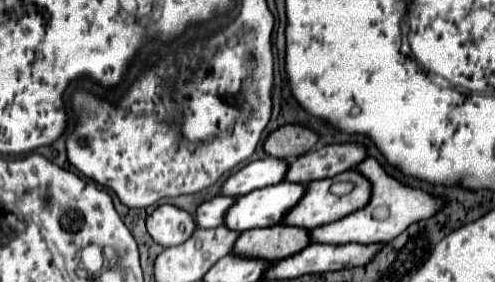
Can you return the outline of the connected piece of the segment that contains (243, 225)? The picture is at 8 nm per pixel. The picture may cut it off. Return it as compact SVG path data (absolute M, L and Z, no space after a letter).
M280 182L274 186L264 186L246 196L240 196L236 204L228 210L224 224L230 230L250 230L280 224L282 218L300 202L306 192L306 184Z

